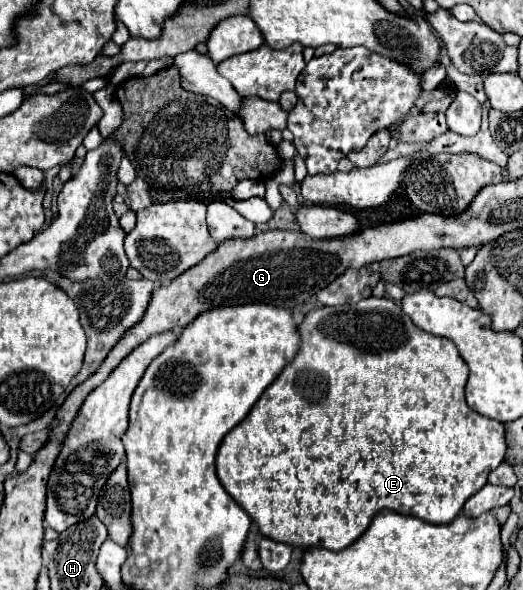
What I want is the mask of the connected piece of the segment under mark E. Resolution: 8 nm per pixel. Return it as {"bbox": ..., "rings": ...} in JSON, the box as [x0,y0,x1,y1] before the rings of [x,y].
{"bbox":[217,297,507,551],"rings":[[[367,297],[363,301],[371,301],[371,303],[319,307],[319,309],[311,309],[305,315],[303,323],[297,327],[301,345],[295,359],[265,389],[265,393],[259,397],[251,413],[225,435],[217,451],[217,475],[221,475],[221,483],[225,485],[225,491],[249,513],[249,517],[259,525],[259,531],[263,535],[275,541],[283,541],[291,547],[301,547],[301,549],[323,547],[331,551],[341,551],[349,547],[371,525],[373,517],[381,509],[399,511],[403,515],[415,515],[433,525],[449,523],[453,517],[461,513],[463,503],[487,483],[489,471],[493,471],[493,467],[499,467],[499,463],[503,463],[507,455],[505,425],[471,411],[465,401],[463,389],[465,389],[469,369],[461,359],[461,355],[457,353],[457,347],[449,339],[429,335],[419,327],[415,327],[411,319],[401,311],[401,307],[397,303],[391,303],[391,299]]]}

